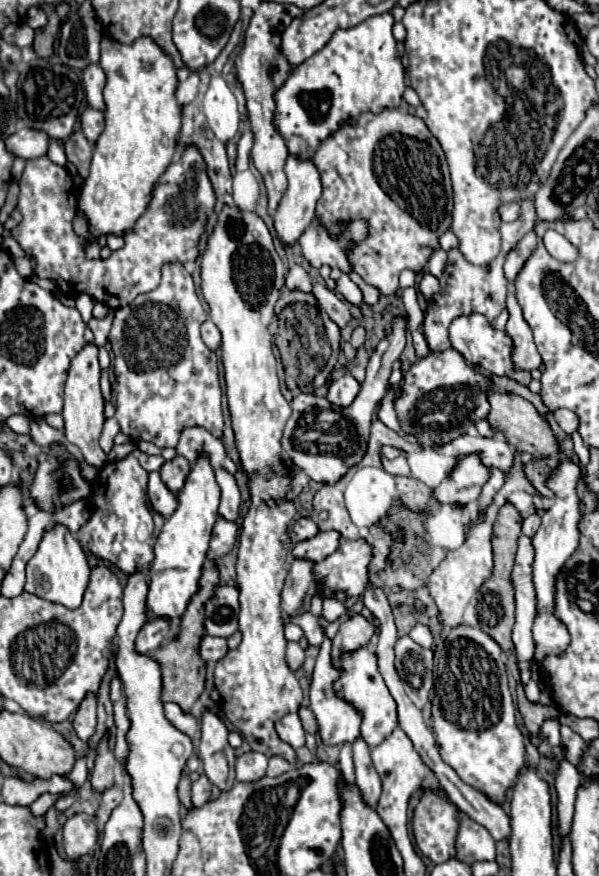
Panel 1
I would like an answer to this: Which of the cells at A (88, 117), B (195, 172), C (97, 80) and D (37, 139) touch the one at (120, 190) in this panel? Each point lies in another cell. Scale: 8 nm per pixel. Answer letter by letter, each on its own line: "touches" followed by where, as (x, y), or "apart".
A: touches (102, 129)
B: touches (150, 194)
C: touches (104, 86)
D: apart

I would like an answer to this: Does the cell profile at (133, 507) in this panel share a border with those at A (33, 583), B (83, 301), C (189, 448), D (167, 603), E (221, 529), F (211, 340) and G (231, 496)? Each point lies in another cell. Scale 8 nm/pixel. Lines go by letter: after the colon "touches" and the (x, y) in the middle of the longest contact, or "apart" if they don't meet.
A: touches (80, 543)
B: apart
C: apart
D: touches (154, 544)
E: apart
F: apart
G: apart

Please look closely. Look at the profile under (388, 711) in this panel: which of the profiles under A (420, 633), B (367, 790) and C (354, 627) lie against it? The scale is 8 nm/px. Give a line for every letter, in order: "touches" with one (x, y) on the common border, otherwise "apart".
A: apart
B: touches (365, 741)
C: touches (348, 653)

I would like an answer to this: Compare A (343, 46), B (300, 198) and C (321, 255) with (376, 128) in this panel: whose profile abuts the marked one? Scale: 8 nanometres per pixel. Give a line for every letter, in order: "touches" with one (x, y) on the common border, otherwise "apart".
A: touches (353, 124)
B: touches (321, 186)
C: touches (342, 232)

